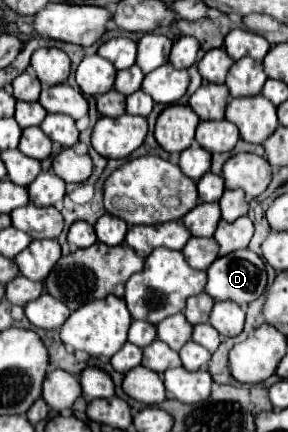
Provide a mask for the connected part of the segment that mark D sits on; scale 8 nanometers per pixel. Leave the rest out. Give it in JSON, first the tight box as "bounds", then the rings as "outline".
{"bounds":[206,250,266,306],"outline":[[[236,250],[214,260],[208,268],[206,292],[214,300],[232,300],[240,306],[260,298],[266,288],[266,268],[252,250]]]}

